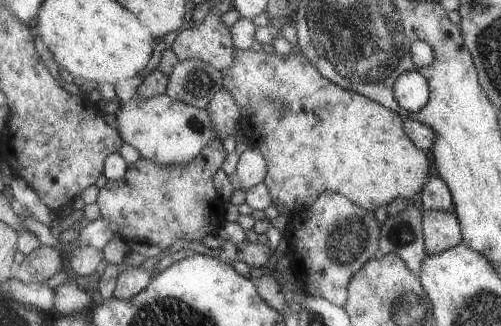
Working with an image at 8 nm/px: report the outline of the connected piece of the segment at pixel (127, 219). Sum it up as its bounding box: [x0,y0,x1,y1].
[97,139,228,250]

